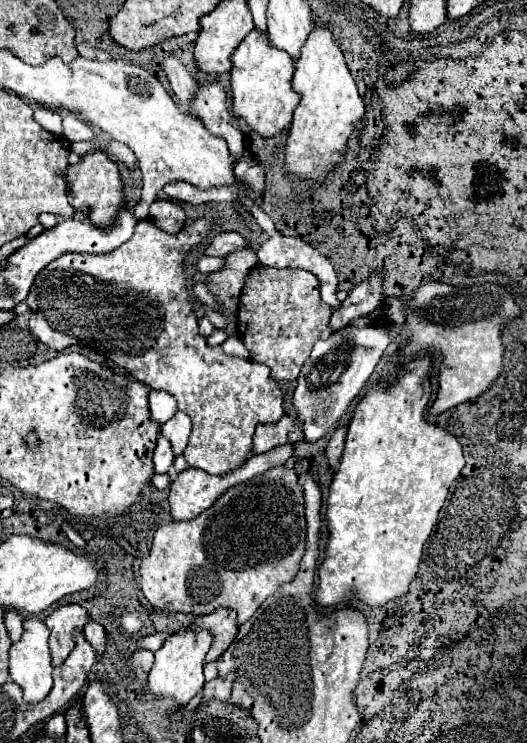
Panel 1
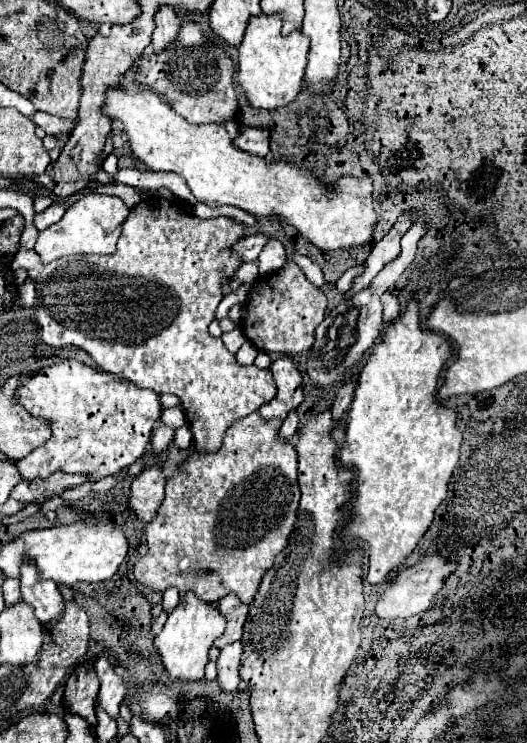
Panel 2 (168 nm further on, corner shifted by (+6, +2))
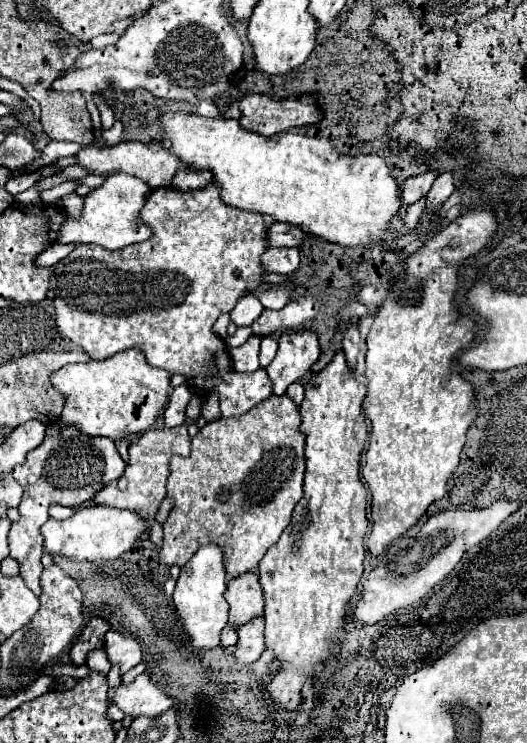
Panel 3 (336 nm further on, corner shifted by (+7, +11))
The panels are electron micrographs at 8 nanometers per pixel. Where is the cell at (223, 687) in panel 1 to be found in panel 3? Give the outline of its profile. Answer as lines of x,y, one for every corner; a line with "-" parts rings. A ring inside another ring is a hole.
263,615
247,621
247,625
241,625
237,651
235,651
235,657
239,663
251,663
251,661
257,661
261,657
261,653
265,651
263,629
265,629

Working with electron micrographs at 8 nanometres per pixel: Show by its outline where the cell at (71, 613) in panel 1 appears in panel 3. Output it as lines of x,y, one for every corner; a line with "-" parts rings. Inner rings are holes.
59,421
47,427
47,435
39,447
35,447
27,461
13,469
13,477
23,487
23,499
19,503
19,521
11,525
9,531
9,547
11,557
19,561
21,577
25,585
39,595
41,585
41,555
43,555
43,535
41,525
49,519
49,505
57,503
63,507
81,507
83,503
91,501
97,491
101,491
109,481
121,477
125,463
117,451
115,441
107,437
87,437
75,425
57,425

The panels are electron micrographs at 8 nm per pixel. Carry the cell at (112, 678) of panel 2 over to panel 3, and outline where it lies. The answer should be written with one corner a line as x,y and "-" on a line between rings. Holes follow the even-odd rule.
109,631
105,637
105,649
109,655
109,661
113,665
121,667
121,673
129,671
131,667
135,667
137,663
141,663
141,647
139,641
123,635
119,631

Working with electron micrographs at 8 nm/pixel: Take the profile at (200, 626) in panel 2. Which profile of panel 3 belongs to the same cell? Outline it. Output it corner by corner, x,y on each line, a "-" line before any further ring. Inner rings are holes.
215,543
203,545
183,567
181,575
175,585
173,603
175,609
183,621
185,633
191,639
191,645
195,649
215,649
219,645
219,637
223,627
229,619
229,603
223,597
223,591
227,587
227,573
223,565
223,551

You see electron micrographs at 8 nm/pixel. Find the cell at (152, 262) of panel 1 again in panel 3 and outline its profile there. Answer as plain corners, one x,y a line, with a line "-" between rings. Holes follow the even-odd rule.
213,181
203,187
203,189
197,189
197,191
179,191
179,189
155,189
151,191
145,207
143,207
143,213
141,213
141,219
145,221
145,225
149,225
155,233
155,237
151,237
149,241
143,241
139,245
131,245
131,247
125,247
121,251
107,251
99,245
77,245
77,249
73,253
69,253
65,257
65,261
59,261
53,269
55,269
55,277
51,281
51,291
49,291
49,297
55,301
55,313
57,313
57,327
59,327
59,333
65,335
69,341
81,345
87,353
91,353
93,359
107,359
119,351
125,351
125,349
131,349
131,347
139,347
145,351
145,357
147,361
153,365
153,367
159,367
159,369
167,369
169,373
185,373
187,375
187,381
189,385
199,393
203,395
203,389
207,391
217,391
219,393
219,401
221,401
221,417
239,417
239,415
245,415
251,407
259,405
263,399
267,399
271,395
271,381
265,373
265,369
257,369
253,373
237,373
233,371
231,367
231,361
229,361
229,351
227,351
227,345
221,337
217,337
213,331
211,331
211,325
217,321
217,317
221,313
229,313
235,303
245,297
247,293
259,289
265,279
265,267
261,265
261,255
269,249
267,247
267,231
269,231
269,223
265,221
263,215
259,213
249,213
249,211
241,211
241,209
233,209
231,205
225,205
221,201
221,195
219,195
219,185
215,185

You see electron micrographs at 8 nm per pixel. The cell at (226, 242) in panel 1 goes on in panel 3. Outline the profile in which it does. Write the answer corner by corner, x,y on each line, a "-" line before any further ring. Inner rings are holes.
273,223
269,227
269,245
271,247
299,247
305,241
305,233
297,225
289,223

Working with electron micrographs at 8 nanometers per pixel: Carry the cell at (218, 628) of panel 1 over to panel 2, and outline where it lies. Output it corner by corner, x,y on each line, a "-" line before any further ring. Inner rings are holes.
228,594
222,600
218,600
218,610
226,618
226,630
220,638
214,640
214,646
224,648
226,644
232,644
242,638
242,626
248,616
248,606
238,602
234,594

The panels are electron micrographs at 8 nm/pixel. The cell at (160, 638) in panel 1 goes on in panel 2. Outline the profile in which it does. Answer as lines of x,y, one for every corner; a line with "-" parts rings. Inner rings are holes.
172,587
172,588
168,588
168,590
166,590
163,593
163,608
164,610
170,614
174,608
178,605
179,603
179,592
176,588

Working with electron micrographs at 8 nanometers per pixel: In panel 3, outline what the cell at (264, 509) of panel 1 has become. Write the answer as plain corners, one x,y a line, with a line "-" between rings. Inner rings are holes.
287,393
283,397
277,397
277,395
271,395
267,397
265,401
261,401
261,405
253,407
249,413
241,415
241,417
233,417
233,419
215,419
211,423
207,423
205,427
201,427
201,431
193,437
191,441
191,455
189,457
173,457
171,461
171,475
167,479
167,497
171,497
175,501
175,507
171,509
169,513
169,519
167,523
163,525
163,531
165,531
165,537
163,537
163,547
161,547
161,553
159,553
159,563
171,567
171,565
179,565
183,567
193,555
195,551
205,545
205,543
219,543
223,553
225,553
225,569
227,569
227,575
229,577
237,577
241,573
247,573
247,571
255,571
263,553
277,543
277,539
281,537
283,529
291,523
291,513
295,509
295,505
299,503
299,499
303,497
303,473
305,473
305,435
299,431
299,425
301,425
301,413
299,413
299,405
293,403
293,399
287,397
-
227,487
231,489
231,499
229,501
219,501
217,499
217,493

